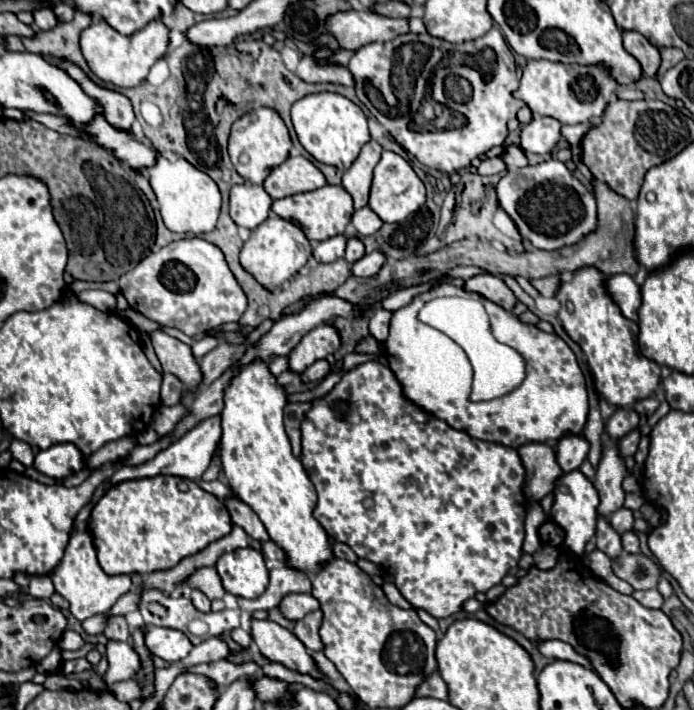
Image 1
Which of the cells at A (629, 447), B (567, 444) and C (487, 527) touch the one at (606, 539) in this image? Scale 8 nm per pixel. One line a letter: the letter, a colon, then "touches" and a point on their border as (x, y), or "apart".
A: apart
B: apart
C: apart

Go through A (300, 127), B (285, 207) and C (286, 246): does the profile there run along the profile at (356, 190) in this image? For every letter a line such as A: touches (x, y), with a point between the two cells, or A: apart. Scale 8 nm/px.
A: touches (357, 155)
B: touches (349, 194)
C: apart

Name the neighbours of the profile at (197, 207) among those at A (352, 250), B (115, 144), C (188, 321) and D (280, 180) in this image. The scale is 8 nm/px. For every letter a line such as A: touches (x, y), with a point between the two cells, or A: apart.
A: apart
B: touches (152, 164)
C: touches (192, 235)
D: apart

